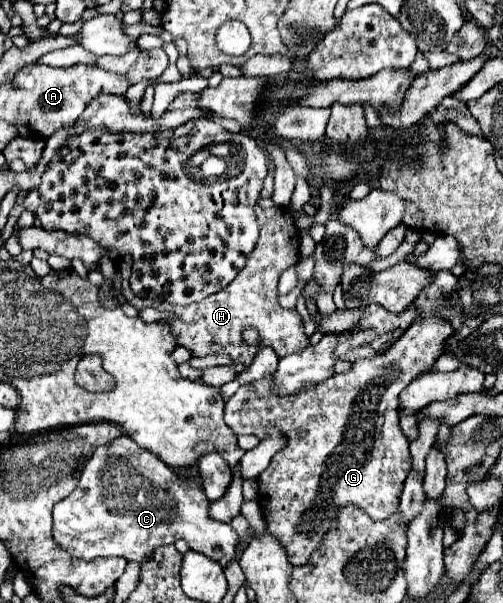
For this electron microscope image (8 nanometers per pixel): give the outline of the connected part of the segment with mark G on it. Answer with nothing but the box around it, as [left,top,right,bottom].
[224,270,456,566]

